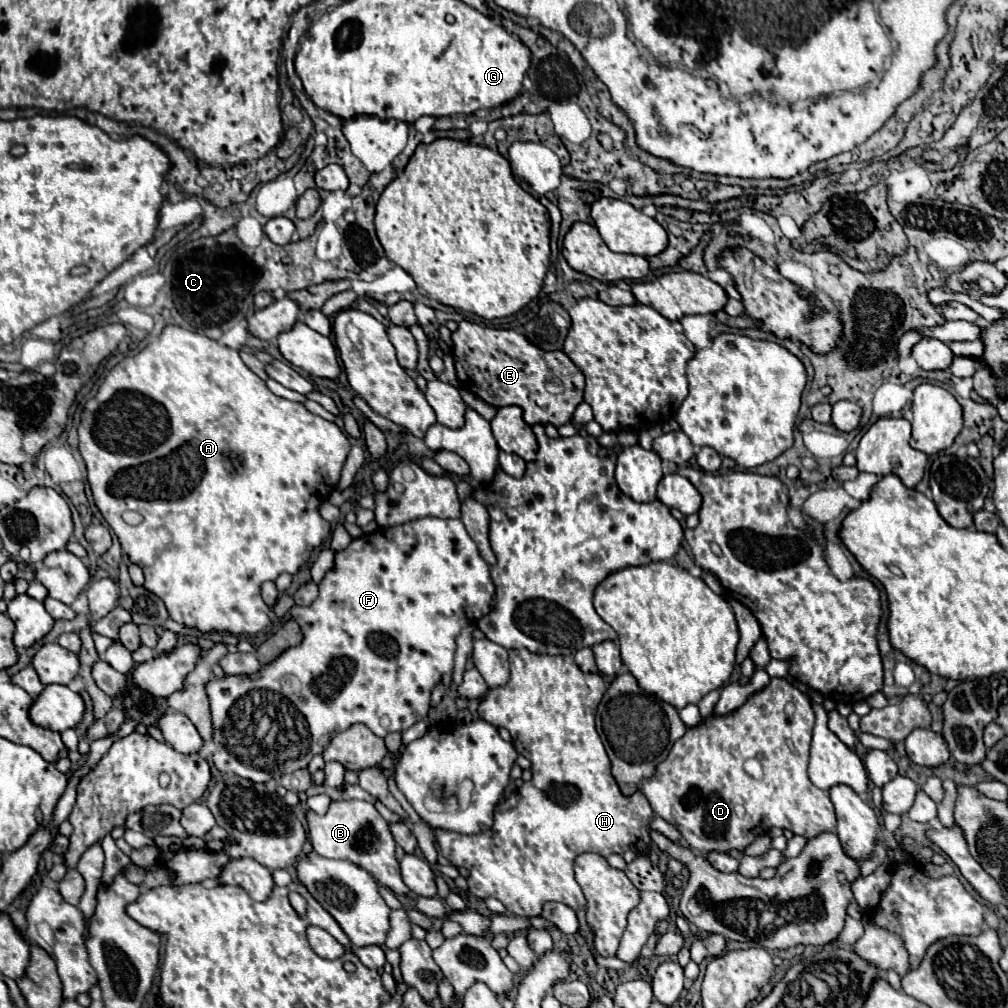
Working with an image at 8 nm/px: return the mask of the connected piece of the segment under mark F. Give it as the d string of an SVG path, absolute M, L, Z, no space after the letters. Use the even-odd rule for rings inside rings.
M434 516L418 518L418 520L410 520L410 522L406 522L406 524L392 526L392 528L378 528L378 530L374 530L372 534L362 534L360 538L354 538L354 540L348 544L348 548L336 552L336 556L334 556L334 566L332 566L332 570L328 570L328 574L326 574L324 580L318 584L318 588L320 588L320 596L318 596L310 606L294 606L294 608L290 610L292 618L300 624L302 634L304 634L304 640L302 640L298 646L284 650L276 660L272 660L272 662L260 666L260 670L254 672L254 674L248 674L248 676L232 676L232 674L224 674L224 678L212 678L212 680L206 684L206 694L208 694L208 700L210 700L210 712L212 712L214 744L216 744L216 750L214 750L214 766L216 766L220 772L234 772L236 776L248 778L248 780L252 780L252 782L268 782L268 780L280 778L280 776L284 776L284 774L292 774L294 770L302 770L302 768L306 768L308 762L310 762L316 754L322 754L322 752L324 752L324 748L330 744L330 740L332 740L334 734L344 732L346 728L350 728L350 726L356 724L356 722L366 724L374 734L376 734L376 730L380 730L382 734L388 734L388 732L404 732L406 728L410 728L412 724L416 724L418 720L422 720L422 718L428 714L428 708L430 708L430 690L432 690L434 684L442 678L442 674L454 670L456 638L458 638L458 634L460 634L460 630L466 628L466 626L470 626L470 624L474 624L480 616L486 616L486 614L492 610L492 608L490 608L490 602L492 602L492 596L494 596L494 582L492 582L492 578L490 578L490 566L488 566L488 564L484 562L484 558L478 554L478 548L476 548L476 544L474 544L474 540L468 536L468 532L466 532L462 520L442 520L442 518L434 518Z

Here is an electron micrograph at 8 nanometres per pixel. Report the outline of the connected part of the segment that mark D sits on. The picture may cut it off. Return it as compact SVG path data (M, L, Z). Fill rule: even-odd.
M772 678L770 684L762 690L758 690L756 694L752 694L746 704L742 704L740 708L736 708L734 712L726 714L726 716L708 716L704 718L698 726L694 728L688 728L688 732L676 740L676 744L672 746L672 750L668 752L668 758L664 762L658 764L656 768L656 774L654 778L650 780L644 780L640 784L640 792L648 798L652 810L662 816L664 820L672 822L680 834L684 836L684 840L690 844L690 848L702 852L702 854L708 854L710 850L718 850L718 852L728 852L732 848L746 848L748 844L752 844L752 840L760 834L766 834L770 828L784 828L784 830L790 830L792 834L798 834L798 836L804 836L804 838L814 838L818 836L820 832L828 832L828 830L834 830L836 826L836 816L834 816L834 806L830 802L830 796L828 792L816 788L810 778L808 778L808 750L810 750L810 740L812 740L812 728L814 728L814 710L812 710L812 702L806 694L802 694L794 684L790 684L786 678ZM750 758L758 758L758 762L762 764L762 778L760 780L754 780L746 770L744 770L744 762L750 760Z

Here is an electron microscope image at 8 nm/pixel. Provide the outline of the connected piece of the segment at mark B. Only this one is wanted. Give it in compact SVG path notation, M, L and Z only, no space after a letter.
M334 800L324 816L308 810L308 840L314 852L332 860L350 860L352 864L368 870L380 886L390 888L394 894L406 894L408 888L402 882L398 860L394 858L396 842L388 832L388 822L376 812L374 804L364 800Z

